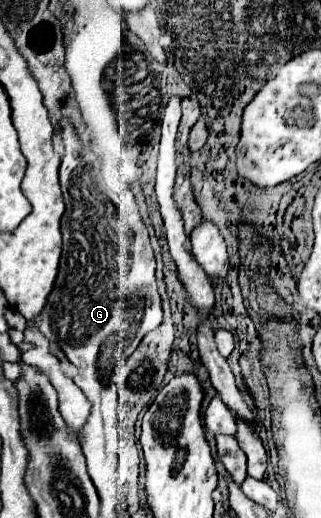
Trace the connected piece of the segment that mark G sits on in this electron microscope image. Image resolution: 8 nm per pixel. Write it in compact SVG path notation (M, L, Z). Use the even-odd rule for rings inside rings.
M62 121L60 135L66 147L60 165L60 185L66 203L66 213L60 223L64 245L58 277L36 319L36 329L52 345L60 347L78 369L74 383L92 403L86 425L94 437L96 429L112 431L116 427L118 395L116 383L112 381L114 367L122 357L134 353L148 331L158 327L162 321L162 305L154 279L156 261L148 229L136 211L138 207L132 203L132 215L118 211L106 199L106 183L100 181L94 153L82 147L68 121ZM100 205L108 205L108 211L100 211L104 209Z

